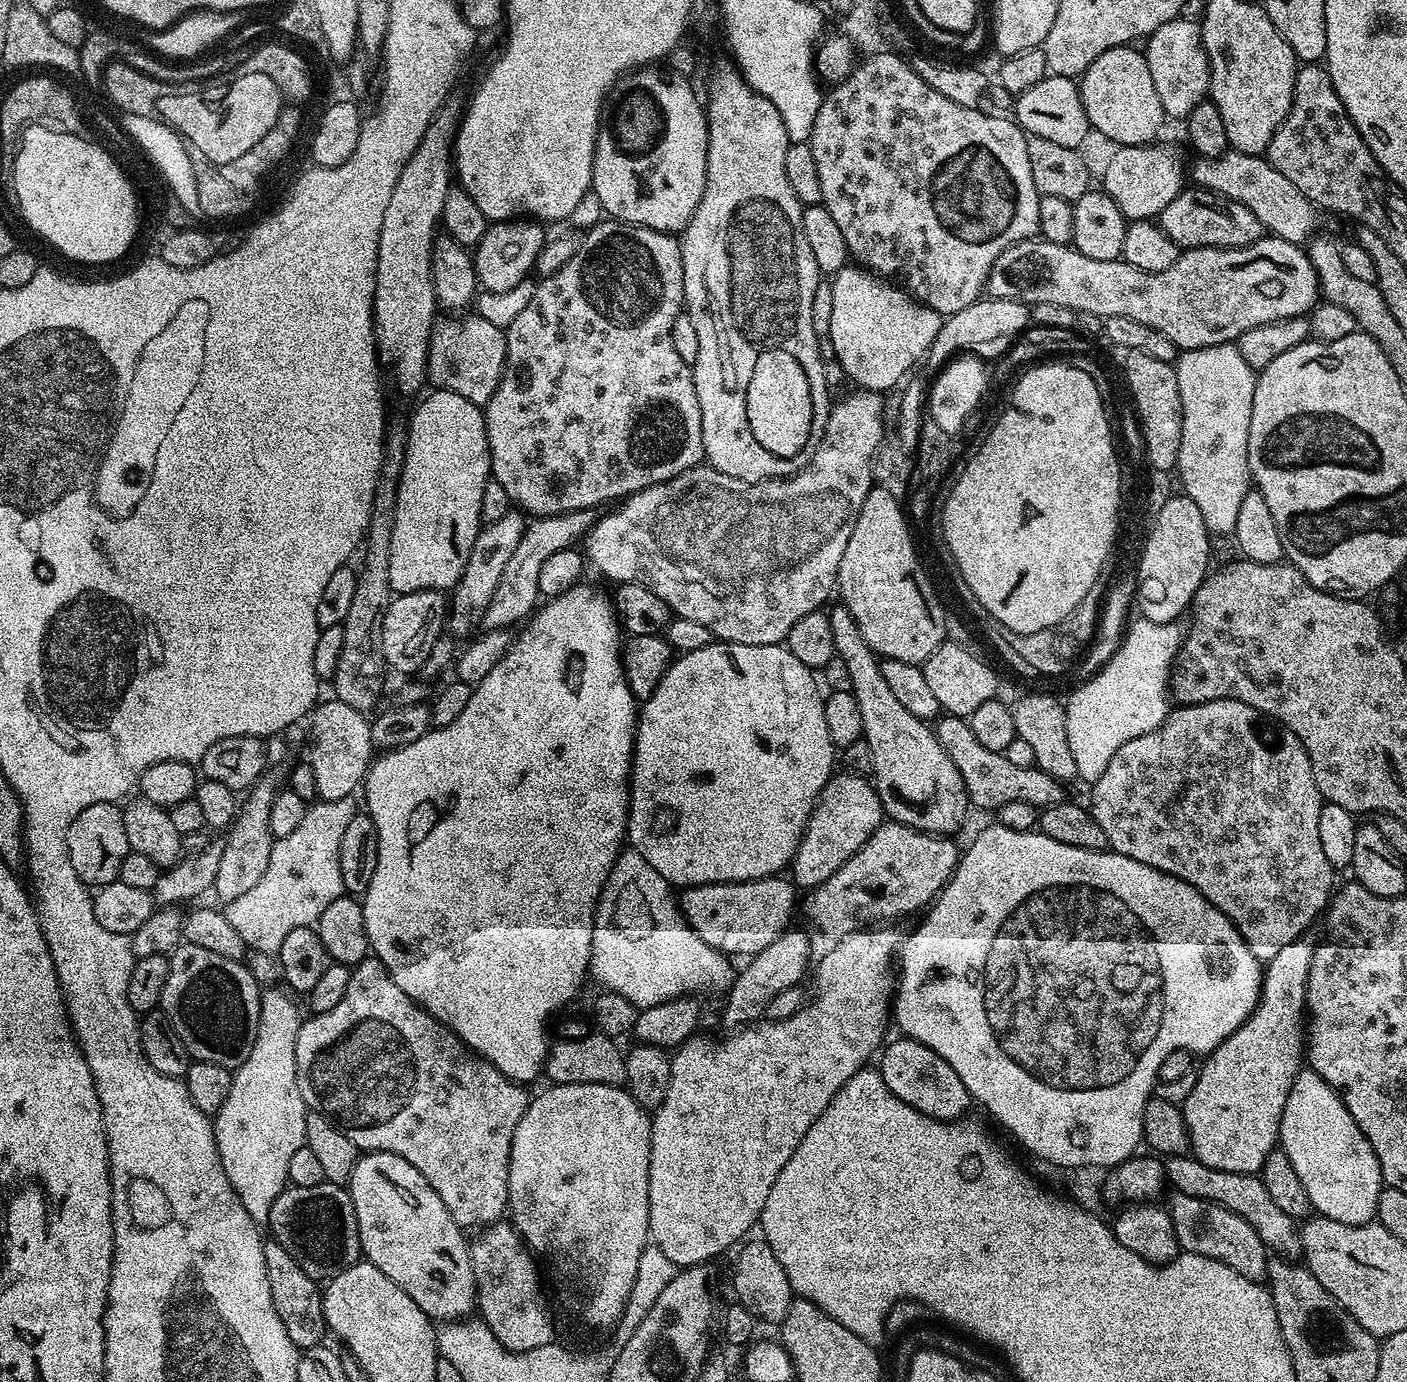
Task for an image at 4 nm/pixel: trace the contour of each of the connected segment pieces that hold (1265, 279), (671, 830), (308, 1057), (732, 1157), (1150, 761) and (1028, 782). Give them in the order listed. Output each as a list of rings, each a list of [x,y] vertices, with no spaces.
[[[1266,234],[1258,242],[1241,248],[1190,248],[1181,251],[1179,258],[1174,262],[1174,266],[1157,272],[1138,270],[1126,263],[1123,258],[1110,262],[1101,262],[1098,258],[1086,258],[1086,254],[1082,254],[1071,244],[1059,244],[1043,238],[1023,240],[1022,242],[1014,242],[1014,246],[1010,246],[1006,250],[1002,250],[1002,254],[998,254],[998,258],[988,275],[986,292],[994,300],[1020,300],[1029,306],[1038,302],[1055,302],[1057,306],[1070,306],[1078,314],[1089,312],[1092,316],[1100,316],[1099,318],[1109,316],[1134,318],[1134,322],[1142,322],[1142,326],[1150,326],[1150,330],[1158,330],[1158,334],[1166,334],[1166,338],[1170,338],[1170,342],[1174,342],[1177,349],[1180,350],[1205,348],[1215,344],[1231,344],[1239,340],[1242,334],[1246,334],[1246,330],[1254,330],[1254,326],[1266,326],[1270,322],[1278,322],[1295,316],[1308,316],[1321,299],[1318,274],[1310,262],[1307,251],[1299,244],[1291,244],[1271,234]]]
[[[713,642],[702,646],[702,650],[690,650],[677,655],[664,671],[664,676],[650,698],[639,705],[636,740],[632,743],[626,840],[631,851],[642,854],[642,858],[646,858],[646,862],[650,862],[650,866],[654,866],[654,870],[658,870],[658,874],[662,874],[662,878],[669,884],[685,889],[693,888],[696,884],[733,884],[761,880],[783,873],[791,865],[816,799],[834,774],[835,768],[832,767],[838,764],[838,749],[830,738],[830,730],[826,730],[821,685],[818,680],[816,685],[812,676],[815,676],[813,669],[798,662],[798,658],[794,658],[794,654],[790,654],[784,644],[754,646]]]
[[[365,958],[352,968],[350,986],[346,986],[346,994],[342,994],[342,1002],[334,1006],[334,1010],[318,1012],[301,1023],[296,1039],[296,1077],[298,1090],[302,1094],[305,1105],[313,1112],[320,1112],[327,1120],[332,1121],[350,1142],[356,1144],[357,1149],[364,1152],[389,1152],[398,1154],[434,1186],[438,1198],[450,1210],[454,1222],[458,1222],[465,1230],[479,1229],[481,1226],[491,1226],[505,1215],[508,1207],[508,1167],[510,1166],[510,1150],[514,1142],[514,1130],[518,1130],[518,1122],[522,1122],[522,1114],[526,1114],[529,1093],[524,1093],[517,1081],[506,1078],[502,1070],[498,1070],[488,1060],[483,1060],[477,1052],[463,1044],[457,1036],[442,1022],[438,1022],[430,1013],[413,1002],[409,996],[402,994],[390,978],[386,966],[375,958]]]
[[[873,926],[871,928],[865,928],[863,932],[855,932],[849,936],[839,937],[835,941],[836,944],[824,957],[820,960],[820,965],[815,965],[814,976],[816,972],[816,993],[812,996],[812,1001],[805,1003],[800,1009],[797,1010],[792,1016],[785,1016],[783,1018],[764,1018],[755,1024],[750,1024],[746,1028],[733,1031],[732,1036],[725,1044],[719,1044],[716,1040],[711,1040],[708,1036],[700,1036],[701,1034],[693,1034],[687,1042],[680,1045],[671,1053],[672,1058],[672,1073],[670,1074],[670,1090],[666,1090],[666,1098],[662,1102],[660,1108],[655,1109],[652,1116],[652,1149],[650,1150],[650,1178],[648,1179],[648,1231],[650,1233],[650,1240],[653,1245],[662,1250],[663,1253],[670,1258],[671,1262],[678,1264],[679,1266],[704,1266],[712,1260],[715,1256],[723,1254],[727,1248],[735,1249],[737,1245],[741,1243],[749,1235],[747,1234],[751,1228],[757,1227],[762,1210],[766,1206],[766,1198],[770,1198],[770,1190],[774,1186],[774,1182],[778,1178],[778,1174],[782,1174],[782,1170],[786,1166],[786,1162],[790,1162],[790,1158],[794,1154],[794,1150],[798,1150],[798,1142],[802,1142],[802,1138],[806,1138],[806,1130],[810,1130],[810,1126],[814,1126],[816,1119],[822,1114],[822,1110],[826,1110],[826,1106],[830,1106],[830,1102],[834,1098],[834,1094],[838,1094],[838,1090],[842,1090],[842,1086],[846,1086],[846,1082],[850,1082],[850,1078],[854,1078],[854,1074],[859,1072],[861,1068],[865,1067],[869,1063],[868,1060],[872,1055],[877,1055],[878,1049],[885,1043],[884,1031],[887,1030],[888,1024],[890,1028],[890,1001],[894,996],[894,957],[898,952],[898,936],[896,940],[896,932],[892,926]]]
[[[1215,700],[1173,707],[1162,722],[1162,726],[1150,730],[1150,734],[1142,734],[1142,738],[1126,742],[1126,746],[1122,746],[1122,750],[1118,750],[1118,754],[1114,754],[1114,758],[1106,762],[1102,778],[1098,778],[1091,785],[1090,811],[1098,826],[1102,826],[1111,851],[1126,858],[1134,858],[1134,862],[1154,866],[1154,870],[1162,870],[1194,886],[1194,890],[1198,890],[1202,898],[1206,898],[1219,912],[1226,914],[1226,918],[1232,920],[1251,952],[1261,962],[1267,962],[1274,958],[1274,954],[1278,954],[1278,950],[1282,950],[1282,946],[1290,946],[1290,942],[1301,939],[1305,935],[1304,931],[1315,920],[1317,923],[1318,917],[1327,909],[1328,901],[1334,895],[1334,883],[1332,884],[1334,870],[1330,862],[1326,862],[1326,853],[1323,852],[1322,841],[1318,838],[1318,814],[1322,797],[1314,782],[1310,758],[1302,742],[1293,732],[1284,730],[1281,731],[1280,741],[1273,748],[1267,748],[1256,733],[1256,719],[1258,719],[1256,709],[1246,706],[1246,702],[1237,700]]]
[[[941,715],[935,721],[934,731],[938,742],[950,754],[950,762],[958,766],[958,774],[962,774],[962,782],[966,786],[966,794],[973,805],[995,810],[1006,806],[1006,802],[1030,802],[1043,810],[1052,804],[1065,803],[1065,785],[1059,780],[1050,778],[1041,768],[1023,768],[1006,762],[1003,752],[986,750],[978,738],[974,738],[974,730],[970,730],[967,719],[962,716]]]

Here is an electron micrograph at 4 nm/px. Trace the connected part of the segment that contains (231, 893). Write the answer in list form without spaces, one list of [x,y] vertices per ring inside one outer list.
[[[264,778],[253,784],[247,795],[243,797],[238,815],[227,829],[228,838],[223,841],[224,850],[214,887],[214,895],[216,894],[221,902],[246,894],[246,890],[253,888],[262,879],[262,874],[266,874],[266,865],[270,863],[270,850],[274,839],[270,830],[270,806],[277,791],[277,785],[272,785],[268,778]]]

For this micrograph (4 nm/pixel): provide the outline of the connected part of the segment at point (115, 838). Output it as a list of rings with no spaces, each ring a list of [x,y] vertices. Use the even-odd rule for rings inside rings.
[[[115,803],[86,806],[86,810],[82,810],[74,822],[70,822],[66,846],[70,866],[74,866],[78,878],[82,878],[84,884],[99,886],[114,882],[122,870],[122,858],[126,858],[130,850],[126,842],[123,811]]]

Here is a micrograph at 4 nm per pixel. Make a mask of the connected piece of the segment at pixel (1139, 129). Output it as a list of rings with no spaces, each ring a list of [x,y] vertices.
[[[1125,46],[1098,54],[1078,80],[1080,104],[1089,125],[1126,148],[1153,143],[1159,137],[1156,135],[1160,127],[1166,123],[1162,102],[1158,102],[1158,90],[1154,90],[1154,81],[1150,78],[1150,66],[1143,51],[1134,49]]]

